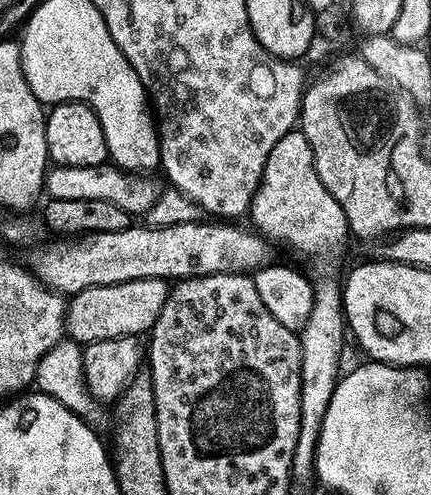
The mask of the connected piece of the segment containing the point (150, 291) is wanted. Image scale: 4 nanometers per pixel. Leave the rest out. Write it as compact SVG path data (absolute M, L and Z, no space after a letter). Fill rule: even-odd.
M161 277L89 287L67 301L66 336L83 345L91 345L101 339L139 337L146 334L154 327L157 315L161 315L161 307L165 307L168 292L168 282Z

